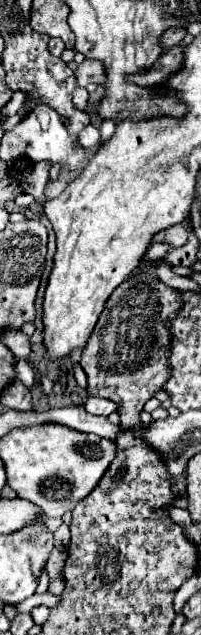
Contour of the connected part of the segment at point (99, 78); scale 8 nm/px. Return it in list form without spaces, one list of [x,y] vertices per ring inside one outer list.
[[[85,59],[77,67],[77,71],[75,71],[75,79],[77,79],[77,87],[87,87],[89,83],[103,85],[103,81],[105,81],[105,69],[103,69],[101,61]]]

